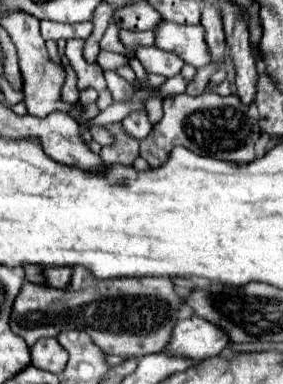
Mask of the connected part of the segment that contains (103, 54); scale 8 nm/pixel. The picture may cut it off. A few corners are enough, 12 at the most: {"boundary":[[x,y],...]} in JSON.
{"boundary":[[100,50],[96,62],[106,71],[128,65],[120,53]]}

